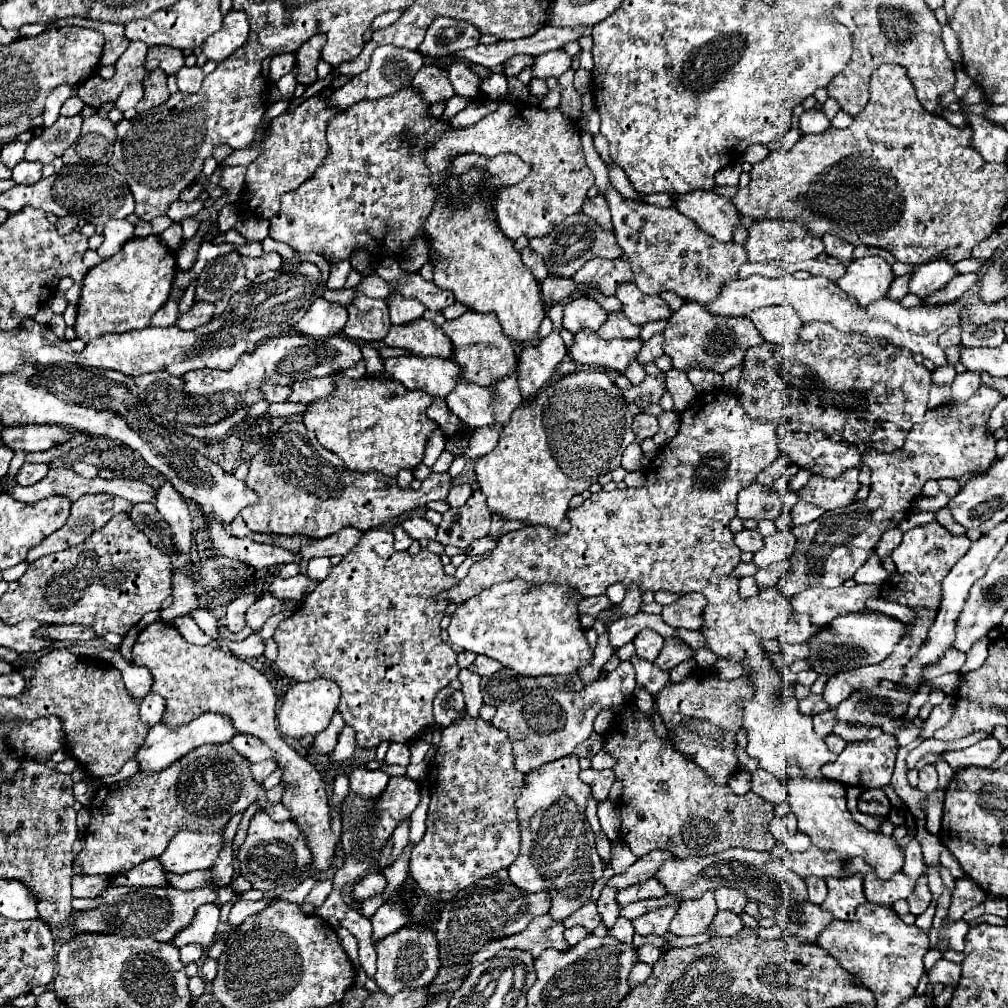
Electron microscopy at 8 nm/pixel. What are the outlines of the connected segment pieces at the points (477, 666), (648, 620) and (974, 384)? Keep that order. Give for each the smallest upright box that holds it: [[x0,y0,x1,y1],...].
[[468,654,504,676],[608,612,676,650],[952,372,982,400]]

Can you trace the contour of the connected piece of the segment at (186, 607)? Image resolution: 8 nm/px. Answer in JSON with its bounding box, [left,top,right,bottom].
[162,572,198,622]

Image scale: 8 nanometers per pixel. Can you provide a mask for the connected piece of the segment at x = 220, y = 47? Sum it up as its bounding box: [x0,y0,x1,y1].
[202,12,248,62]

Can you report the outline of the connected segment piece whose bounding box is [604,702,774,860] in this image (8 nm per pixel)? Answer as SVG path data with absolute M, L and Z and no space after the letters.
M632 704L624 706L624 716L616 718L612 730L606 736L606 750L618 758L614 766L616 778L622 780L624 790L618 802L618 812L622 818L620 838L630 848L634 856L644 856L652 850L668 850L674 858L692 858L692 856L708 856L728 848L752 848L752 850L772 850L774 836L768 830L770 820L774 818L772 804L764 802L758 794L748 792L744 796L736 796L728 786L714 784L700 766L690 762L684 754L674 752L674 746L662 742L652 728L652 722Z

